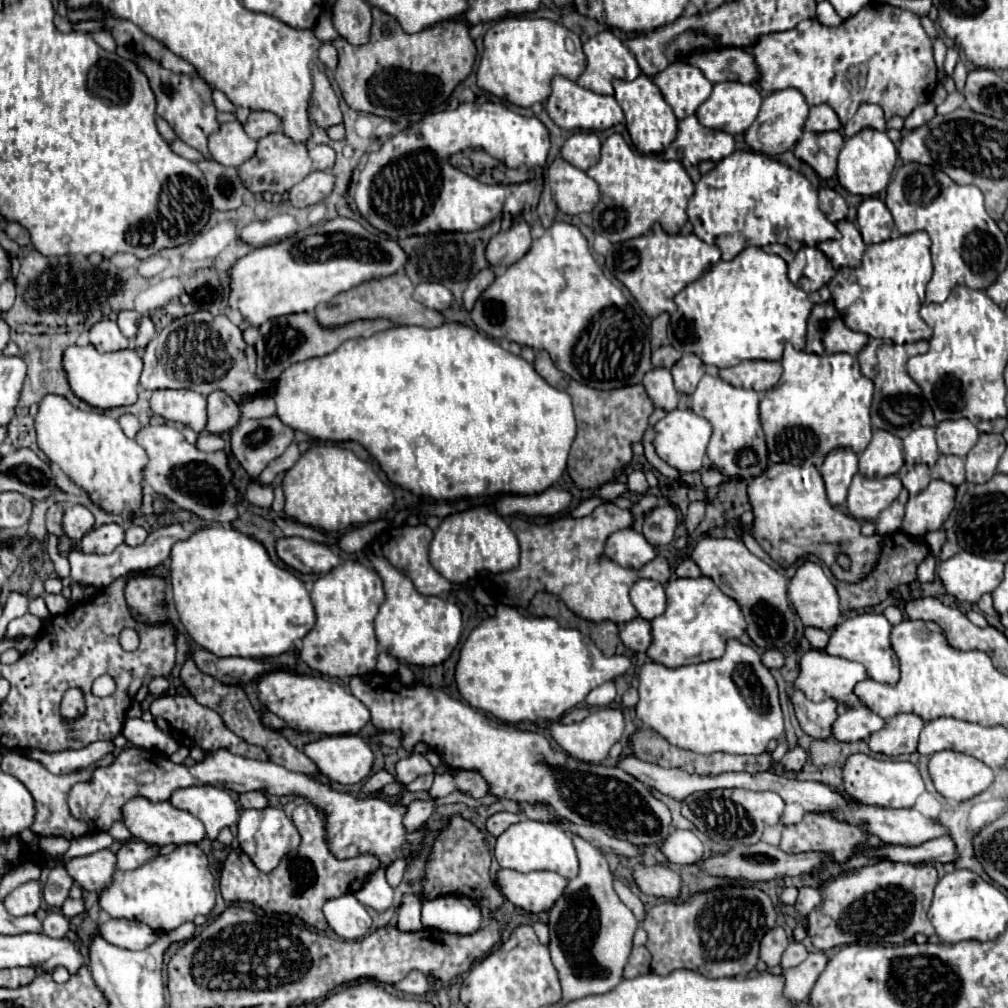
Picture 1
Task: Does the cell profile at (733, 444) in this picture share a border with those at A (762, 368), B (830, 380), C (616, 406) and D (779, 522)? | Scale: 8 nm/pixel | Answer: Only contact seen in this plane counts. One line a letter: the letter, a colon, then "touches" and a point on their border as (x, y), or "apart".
A: touches (737, 386)
B: touches (762, 428)
C: apart
D: touches (759, 471)

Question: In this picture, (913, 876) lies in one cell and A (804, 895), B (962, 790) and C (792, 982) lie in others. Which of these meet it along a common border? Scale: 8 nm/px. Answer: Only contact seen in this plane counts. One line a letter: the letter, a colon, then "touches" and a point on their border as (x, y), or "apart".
A: touches (817, 905)
B: apart
C: touches (821, 951)

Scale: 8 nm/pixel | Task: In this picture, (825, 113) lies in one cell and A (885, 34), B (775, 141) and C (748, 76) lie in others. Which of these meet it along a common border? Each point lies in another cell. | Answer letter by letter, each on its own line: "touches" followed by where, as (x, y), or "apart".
A: touches (831, 108)
B: touches (807, 117)
C: apart

